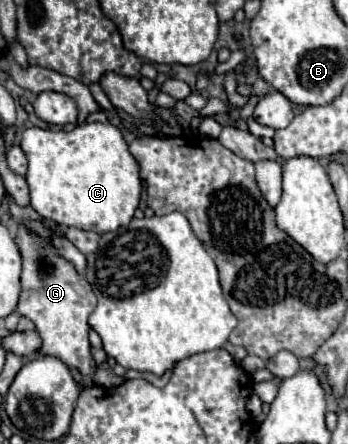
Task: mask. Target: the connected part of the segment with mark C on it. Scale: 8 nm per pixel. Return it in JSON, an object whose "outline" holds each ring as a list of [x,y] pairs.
{"outline":[[[86,123],[74,127],[72,131],[30,127],[22,133],[20,147],[28,159],[26,181],[30,187],[30,203],[44,219],[52,219],[62,227],[78,227],[96,233],[106,233],[128,225],[134,217],[142,191],[138,163],[130,155],[122,133],[112,123]]]}

